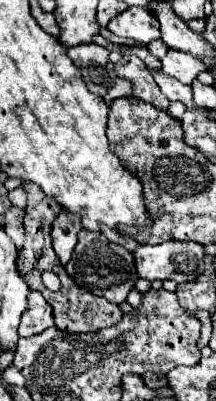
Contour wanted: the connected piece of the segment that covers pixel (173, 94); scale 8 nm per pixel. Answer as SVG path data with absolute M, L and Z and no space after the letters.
M152 72L152 76L168 100L180 100L180 102L184 102L184 106L188 110L198 110L198 106L192 100L192 88L190 86L182 84L180 80L166 76L164 72Z

